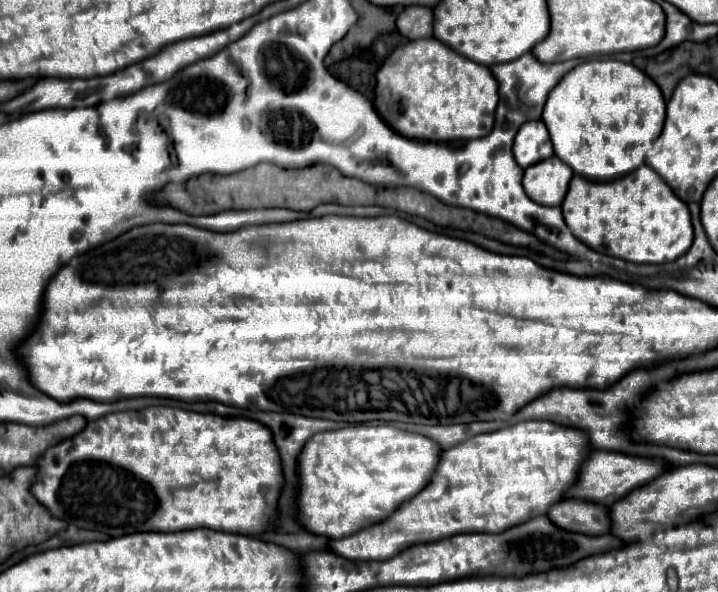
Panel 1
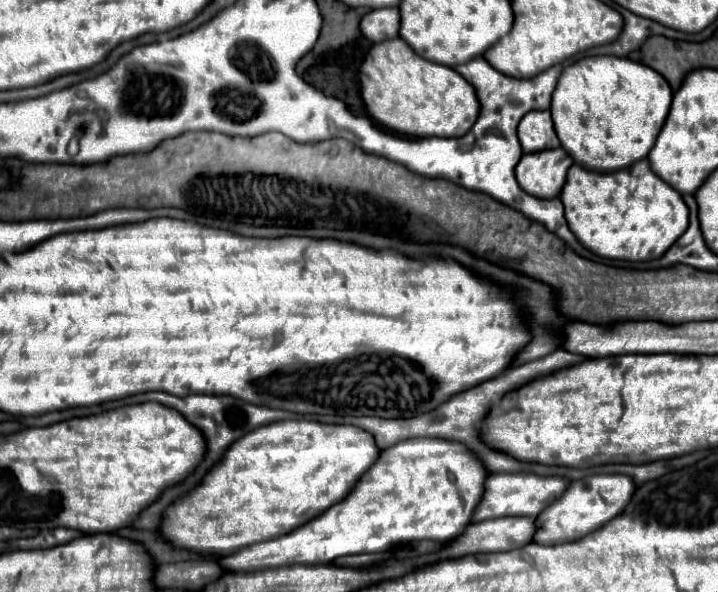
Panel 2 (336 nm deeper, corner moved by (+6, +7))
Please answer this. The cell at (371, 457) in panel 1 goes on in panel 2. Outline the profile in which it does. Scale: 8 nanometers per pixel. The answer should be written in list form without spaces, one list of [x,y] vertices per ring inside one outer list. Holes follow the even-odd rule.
[[[281,420],[261,426],[233,442],[225,460],[203,478],[201,486],[167,508],[161,534],[175,546],[217,556],[273,540],[347,498],[379,454],[373,434],[357,426],[309,420]]]

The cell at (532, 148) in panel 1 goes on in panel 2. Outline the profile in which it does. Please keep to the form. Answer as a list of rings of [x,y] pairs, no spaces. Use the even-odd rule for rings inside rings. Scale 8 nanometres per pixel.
[[[533,110],[525,114],[517,126],[517,136],[523,152],[539,152],[559,146],[549,110]]]

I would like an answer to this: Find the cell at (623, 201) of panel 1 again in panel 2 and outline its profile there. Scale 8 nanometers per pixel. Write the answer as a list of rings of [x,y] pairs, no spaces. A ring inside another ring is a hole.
[[[647,160],[617,172],[593,172],[573,164],[559,198],[577,240],[603,258],[631,262],[661,258],[689,226],[689,208],[681,194],[657,178]]]

